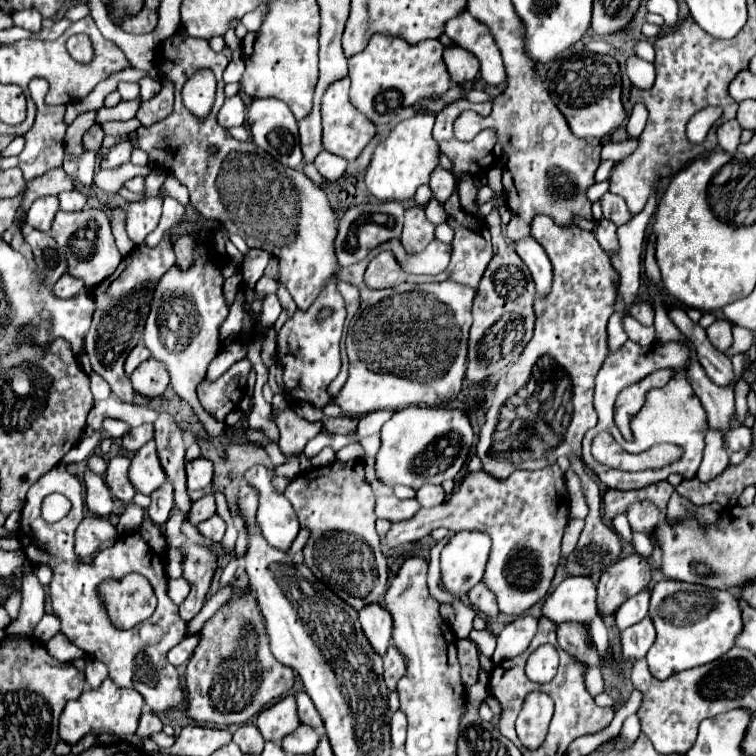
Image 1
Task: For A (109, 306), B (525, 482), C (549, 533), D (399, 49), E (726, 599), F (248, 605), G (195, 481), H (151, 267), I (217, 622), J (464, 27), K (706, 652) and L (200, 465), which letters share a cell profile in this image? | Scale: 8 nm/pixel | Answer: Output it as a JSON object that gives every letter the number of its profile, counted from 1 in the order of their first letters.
{"A":1,"B":2,"C":2,"D":3,"E":4,"F":5,"G":6,"H":1,"I":5,"J":7,"K":4,"L":6}

